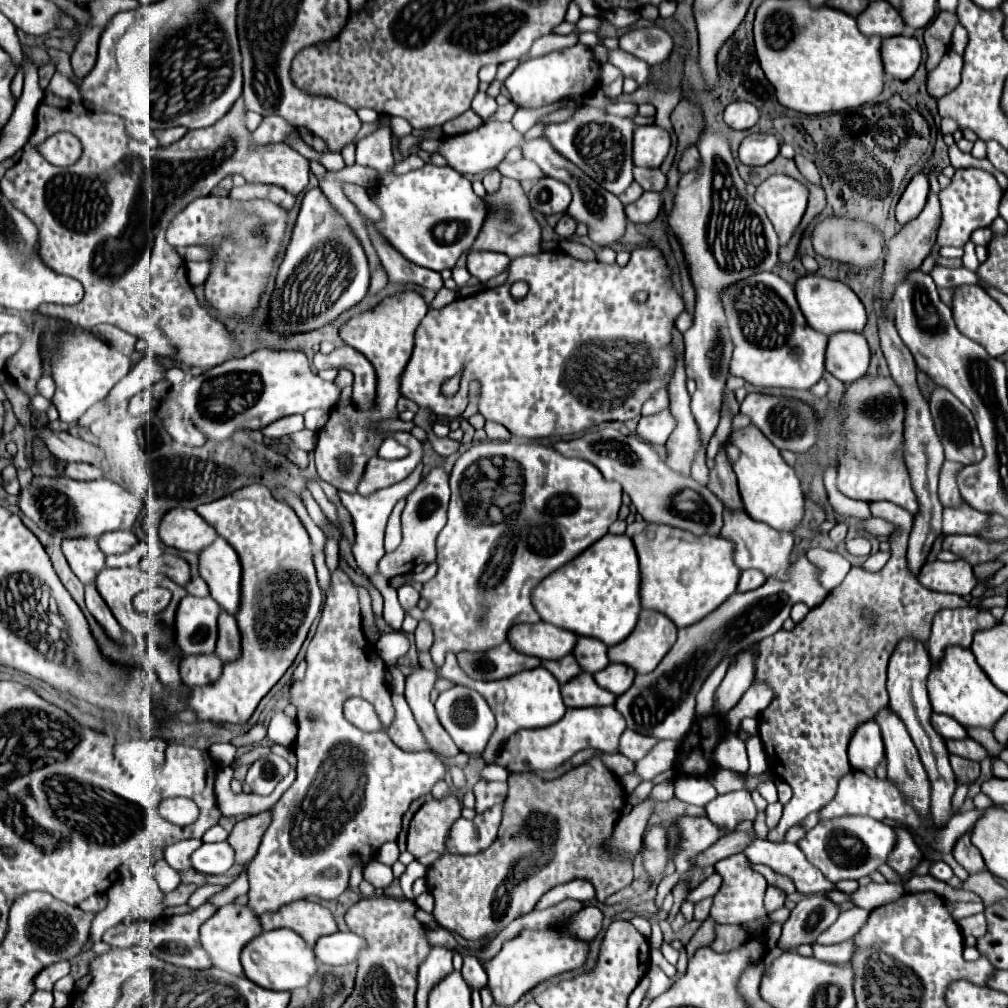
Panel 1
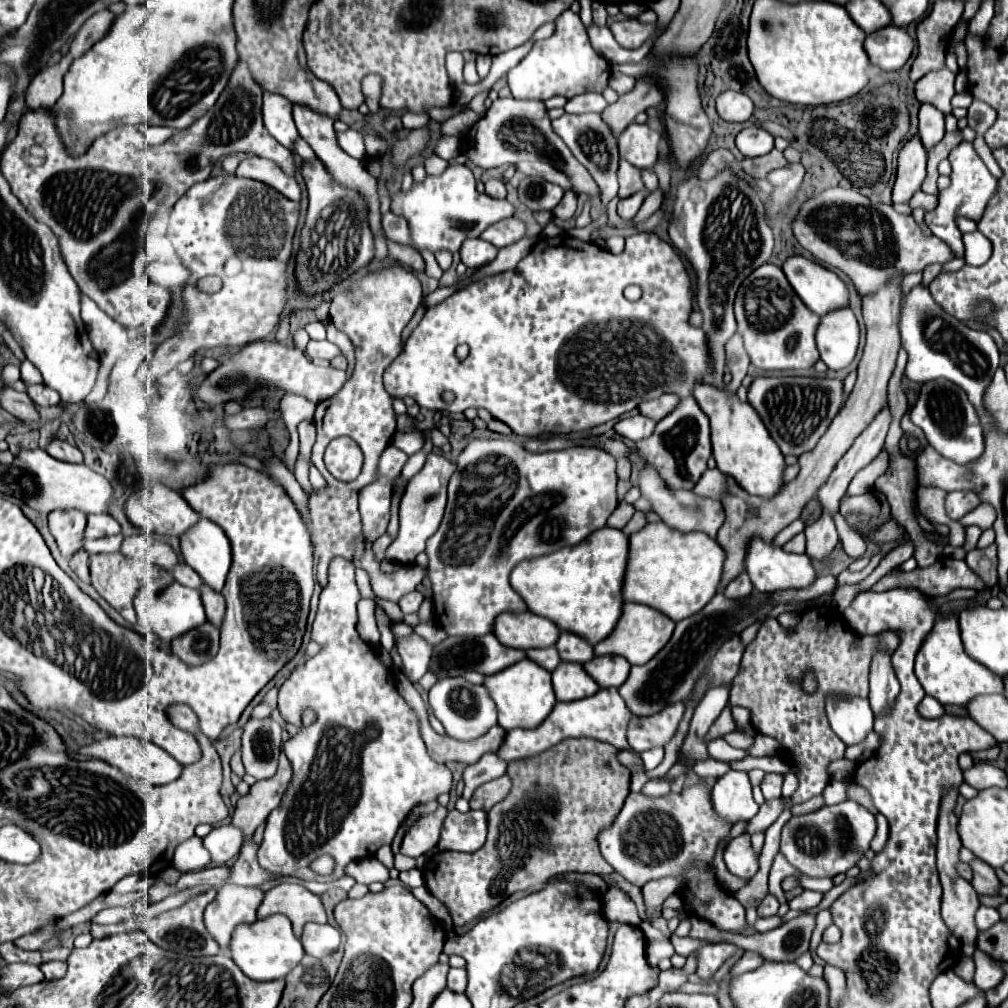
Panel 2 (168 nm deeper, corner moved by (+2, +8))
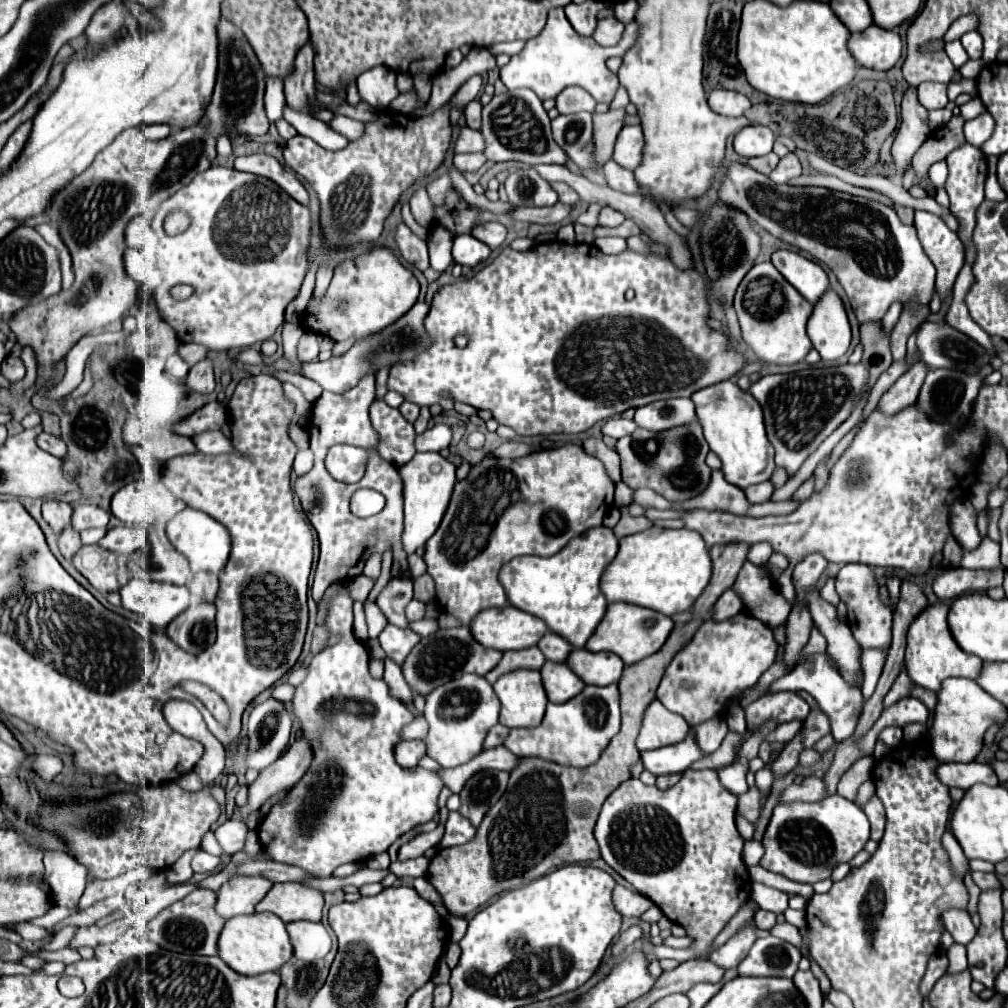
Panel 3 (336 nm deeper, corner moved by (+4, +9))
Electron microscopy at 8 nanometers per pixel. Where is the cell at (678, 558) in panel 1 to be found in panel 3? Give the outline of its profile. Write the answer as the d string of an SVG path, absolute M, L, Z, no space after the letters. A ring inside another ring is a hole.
M650 527L642 533L634 533L620 539L616 559L604 571L600 589L608 603L624 601L640 607L674 615L688 611L700 597L712 575L712 561L704 539L690 529L660 529Z

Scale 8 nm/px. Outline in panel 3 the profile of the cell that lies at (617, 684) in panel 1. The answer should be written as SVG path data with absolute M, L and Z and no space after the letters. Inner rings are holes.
M572 649L572 655L568 655L566 665L586 685L618 683L624 669L624 663L618 659L618 655L608 653L608 651L592 653L588 649Z

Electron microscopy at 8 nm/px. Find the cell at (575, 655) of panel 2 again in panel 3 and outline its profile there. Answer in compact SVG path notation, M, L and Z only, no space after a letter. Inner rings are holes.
M548 631L548 633L538 641L538 647L540 647L540 651L544 653L546 659L556 661L556 663L564 663L566 657L568 657L570 651L572 651L570 643L568 643L566 639L562 639L560 635L552 633L552 631Z

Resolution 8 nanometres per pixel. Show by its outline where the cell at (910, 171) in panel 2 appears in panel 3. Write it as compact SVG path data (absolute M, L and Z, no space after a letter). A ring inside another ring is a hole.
M914 87L906 89L900 109L902 109L900 111L900 129L898 129L894 145L892 145L892 157L896 163L898 175L904 173L904 169L910 165L918 147L930 135L928 111L918 103Z

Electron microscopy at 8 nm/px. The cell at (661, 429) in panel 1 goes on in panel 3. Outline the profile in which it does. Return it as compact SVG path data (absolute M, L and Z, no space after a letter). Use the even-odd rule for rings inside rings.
M622 417L608 419L608 421L602 425L602 433L604 433L604 435L610 435L610 437L614 437L614 439L632 435L634 429L636 429L636 423L630 421L630 419L622 419Z

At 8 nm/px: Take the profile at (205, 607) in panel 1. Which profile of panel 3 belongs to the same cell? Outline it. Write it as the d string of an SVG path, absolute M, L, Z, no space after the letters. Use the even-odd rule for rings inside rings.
M138 577L130 579L130 583L120 589L120 597L124 609L148 617L156 627L166 627L190 605L190 593L186 587L142 581Z

